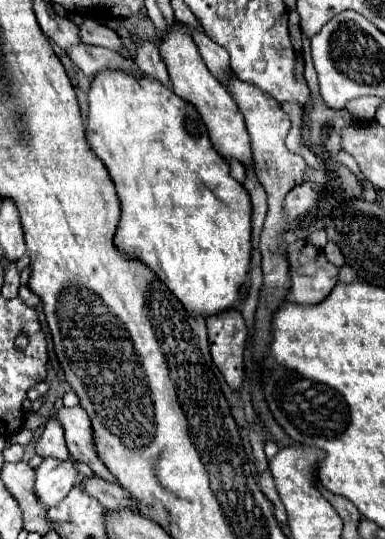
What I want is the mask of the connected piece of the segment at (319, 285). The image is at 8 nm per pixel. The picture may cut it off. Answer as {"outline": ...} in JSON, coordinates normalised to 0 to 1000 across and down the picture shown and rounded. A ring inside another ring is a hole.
{"outline":[[[792,445],[745,456],[745,486],[756,519],[756,534],[740,549],[745,560],[823,564],[875,527],[875,494],[860,494],[834,460]]]}

